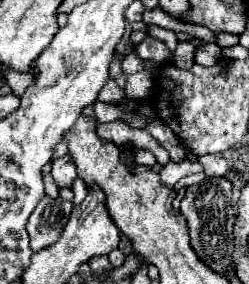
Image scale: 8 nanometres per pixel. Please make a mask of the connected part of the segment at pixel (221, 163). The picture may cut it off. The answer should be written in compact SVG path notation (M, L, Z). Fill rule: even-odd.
M206 154L198 158L198 162L204 166L206 176L224 176L226 174L226 160L221 154Z

